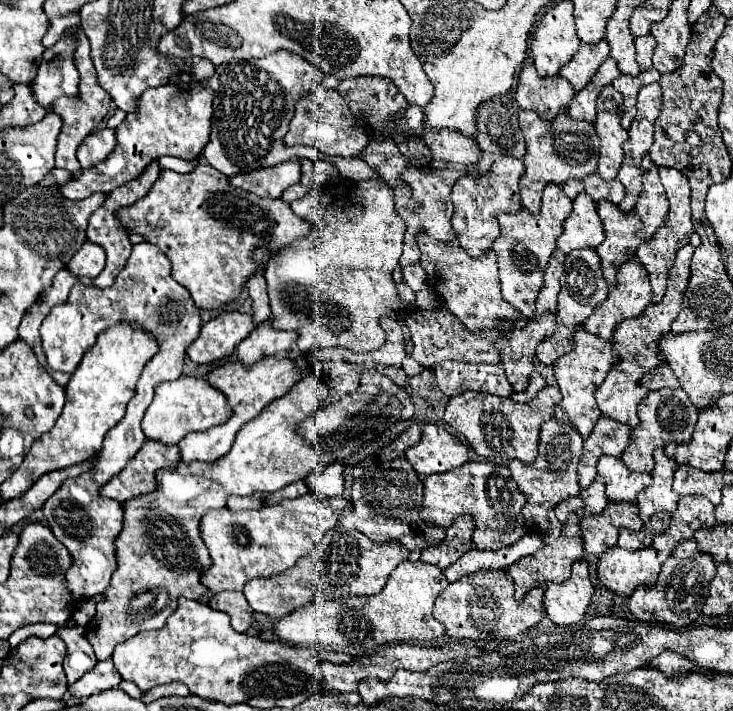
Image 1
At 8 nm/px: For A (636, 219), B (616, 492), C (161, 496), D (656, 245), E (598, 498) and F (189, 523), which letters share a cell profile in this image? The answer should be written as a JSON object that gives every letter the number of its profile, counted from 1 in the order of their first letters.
{"A":1,"B":2,"C":3,"D":4,"E":5,"F":3}

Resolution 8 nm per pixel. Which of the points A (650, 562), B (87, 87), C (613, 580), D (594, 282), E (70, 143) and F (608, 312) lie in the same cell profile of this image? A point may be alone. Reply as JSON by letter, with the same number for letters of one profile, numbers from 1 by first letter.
{"A":1,"B":2,"C":1,"D":3,"E":2,"F":4}

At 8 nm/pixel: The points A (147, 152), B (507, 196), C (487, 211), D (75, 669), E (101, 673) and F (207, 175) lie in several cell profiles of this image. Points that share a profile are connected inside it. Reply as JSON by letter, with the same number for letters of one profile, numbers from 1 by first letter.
{"A":1,"B":2,"C":2,"D":3,"E":4,"F":5}

